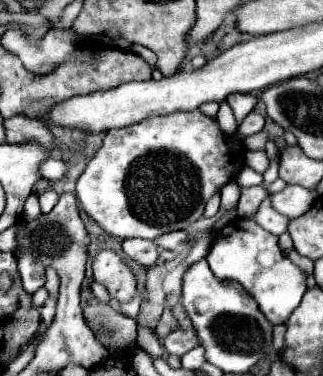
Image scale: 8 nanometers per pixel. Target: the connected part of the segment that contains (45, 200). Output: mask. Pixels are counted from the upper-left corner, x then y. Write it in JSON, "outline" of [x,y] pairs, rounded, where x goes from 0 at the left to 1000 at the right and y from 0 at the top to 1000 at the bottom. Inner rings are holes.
{"outline":[[[149,505],[149,511],[136,511],[130,521],[124,521],[124,553],[130,553],[130,564],[136,569],[149,569],[161,553],[167,553],[167,543],[180,537],[180,516],[167,511],[167,505]]]}

